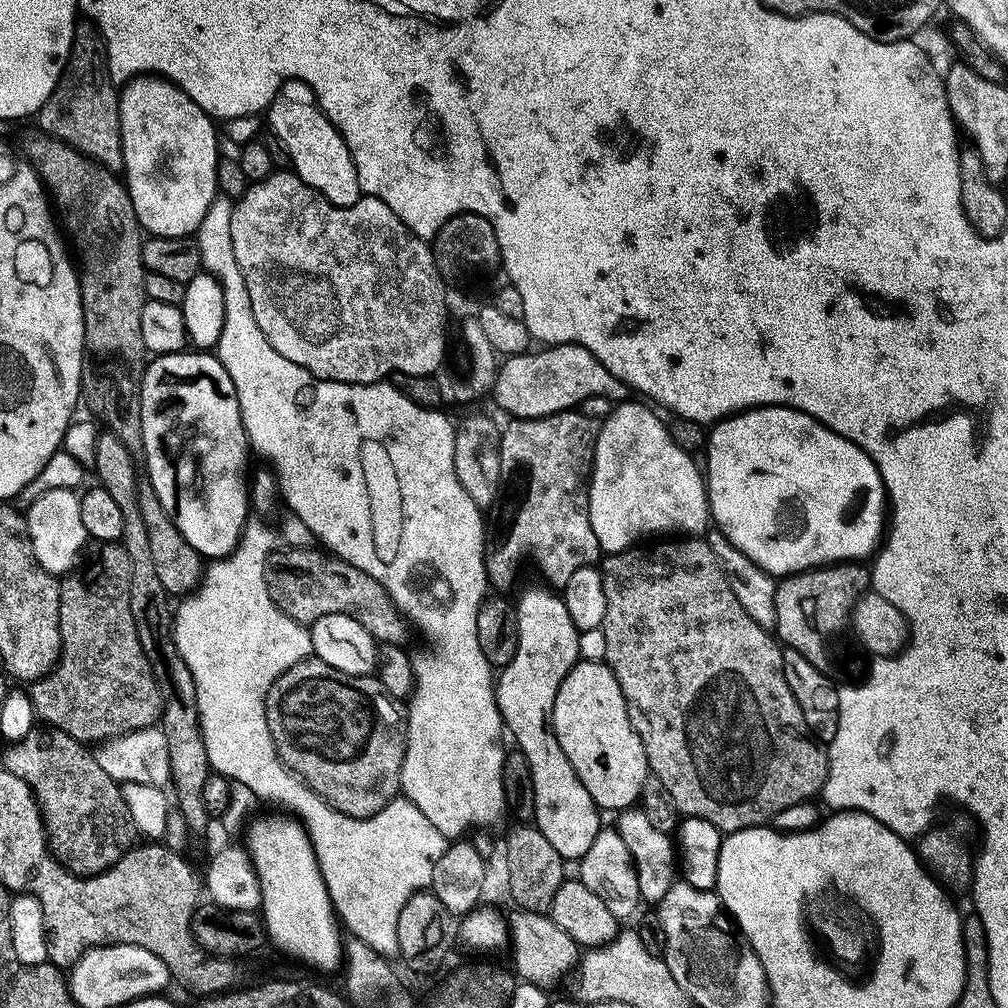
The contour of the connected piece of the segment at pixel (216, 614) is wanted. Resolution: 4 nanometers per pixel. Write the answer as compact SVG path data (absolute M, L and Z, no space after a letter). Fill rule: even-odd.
M256 522L249 523L244 530L244 536L240 539L240 545L232 551L231 556L225 556L224 559L218 560L207 565L204 579L200 581L199 588L183 601L184 604L175 609L174 623L176 626L176 645L182 654L182 658L186 662L186 666L190 666L190 674L194 674L194 682L198 690L198 714L200 715L200 729L204 735L206 744L206 754L208 761L212 764L212 771L217 776L224 776L233 784L241 784L242 786L250 786L250 790L256 795L257 801L268 804L277 804L280 809L288 814L295 814L299 823L303 824L308 839L312 841L312 848L316 852L316 860L320 864L320 873L324 876L324 881L328 887L328 893L332 899L333 906L336 907L336 914L339 923L351 935L357 936L368 947L372 947L378 955L385 958L392 958L399 953L398 946L398 918L402 918L402 910L406 910L406 902L410 902L410 898L420 895L421 892L431 889L432 879L434 878L434 866L438 866L438 862L442 862L442 854L446 854L446 850L450 847L449 837L441 834L430 822L430 818L426 818L426 814L422 814L422 810L418 810L418 806L414 806L412 801L407 798L397 798L393 804L386 806L386 810L382 810L382 814L378 814L369 820L355 820L341 812L335 810L324 801L321 796L314 794L307 788L304 781L296 775L295 772L289 770L280 759L274 738L268 735L268 691L274 686L274 682L278 682L278 678L282 678L282 674L286 674L294 666L298 666L304 660L309 659L313 655L312 651L312 633L307 627L298 622L291 620L282 610L278 610L278 606L274 602L274 598L270 598L268 593L268 583L266 582L265 567L273 555L272 552L276 548L276 536L272 532L267 532L262 525Z

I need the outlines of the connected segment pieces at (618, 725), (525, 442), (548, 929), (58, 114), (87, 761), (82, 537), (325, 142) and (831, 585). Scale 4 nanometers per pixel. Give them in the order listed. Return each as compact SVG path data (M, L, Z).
M581 662L570 670L554 702L552 729L556 732L558 746L562 746L562 754L570 758L570 766L574 766L582 786L590 790L590 798L594 798L597 808L605 813L623 814L635 809L641 803L643 787L646 786L650 775L646 750L642 746L642 738L638 738L628 717L628 703L622 694L622 686L618 686L618 678L614 678L607 663L586 664Z
M579 410L558 413L541 420L517 420L503 429L500 438L500 457L502 458L502 482L496 529L491 529L486 544L486 563L488 578L493 585L508 588L520 572L520 563L527 556L533 556L540 572L549 580L551 587L563 590L578 574L578 570L595 565L601 559L598 534L590 522L590 498L592 470L596 463L596 443L600 437L600 424L586 418Z
M519 910L513 911L513 913L513 916L510 916L510 953L512 952L512 960L516 963L515 975L523 983L536 984L545 990L551 989L551 984L566 979L568 975L571 977L577 971L582 957L582 949L579 944L574 942L574 938L570 938L570 934L566 934L566 930L562 930L562 926L554 923L551 915Z
M81 23L76 30L68 65L64 67L64 77L38 114L39 131L66 144L72 140L78 142L78 146L84 146L88 156L94 154L96 164L105 169L123 169L124 131L120 129L120 98L121 93L108 73L108 51L100 31L91 23Z
M35 730L20 743L13 743L4 756L3 767L10 774L22 778L22 782L26 782L26 786L35 794L53 856L74 876L97 876L115 866L134 844L121 785L102 770L95 755L83 743L77 743L64 732L44 731Z
M54 490L50 494L42 494L42 498L38 498L38 502L27 509L26 519L36 561L57 578L75 573L80 551L90 544L86 525L82 522L80 496L70 490Z
M301 80L287 81L280 89L280 93L272 102L272 107L266 113L266 124L267 127L268 124L272 127L272 132L280 139L281 146L288 151L293 164L291 167L296 175L302 178L302 182L306 182L306 186L314 189L319 196L325 196L336 208L349 208L361 200L360 179L350 146L339 130L332 125L332 119L320 111L320 105L312 89L307 88Z
M860 562L833 564L800 572L797 576L783 577L777 583L778 618L775 635L781 645L802 654L810 666L825 674L833 674L840 668L844 656L844 635L849 635L852 613L856 602L872 588L872 574Z

